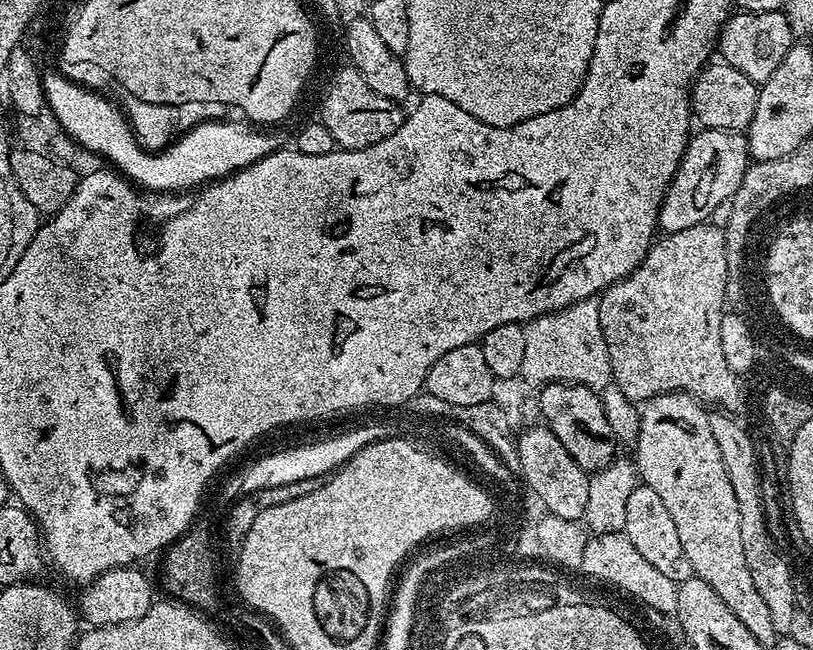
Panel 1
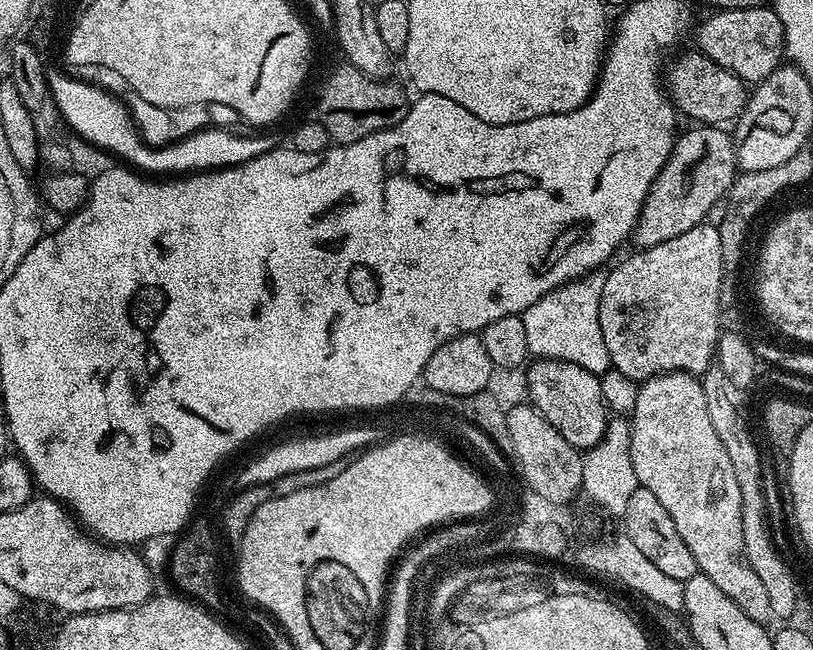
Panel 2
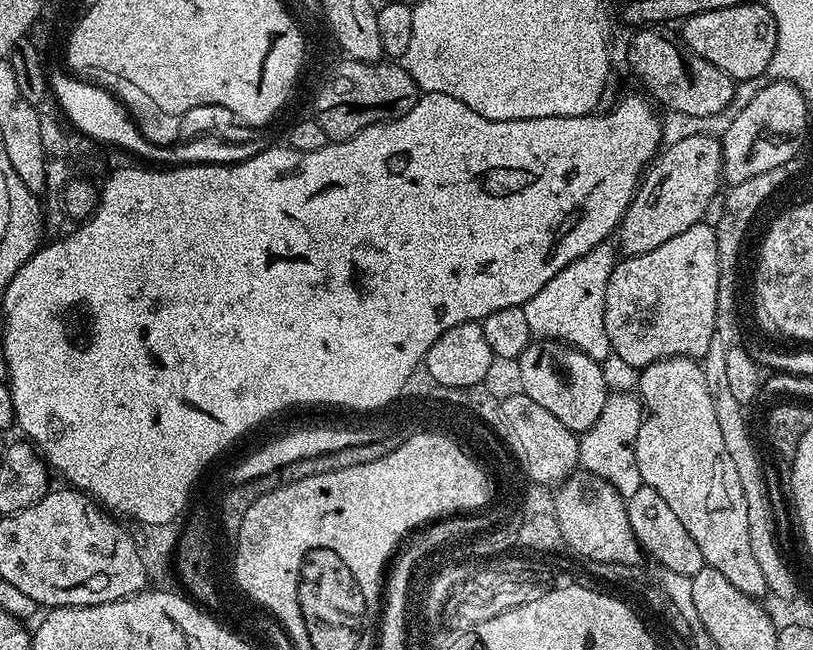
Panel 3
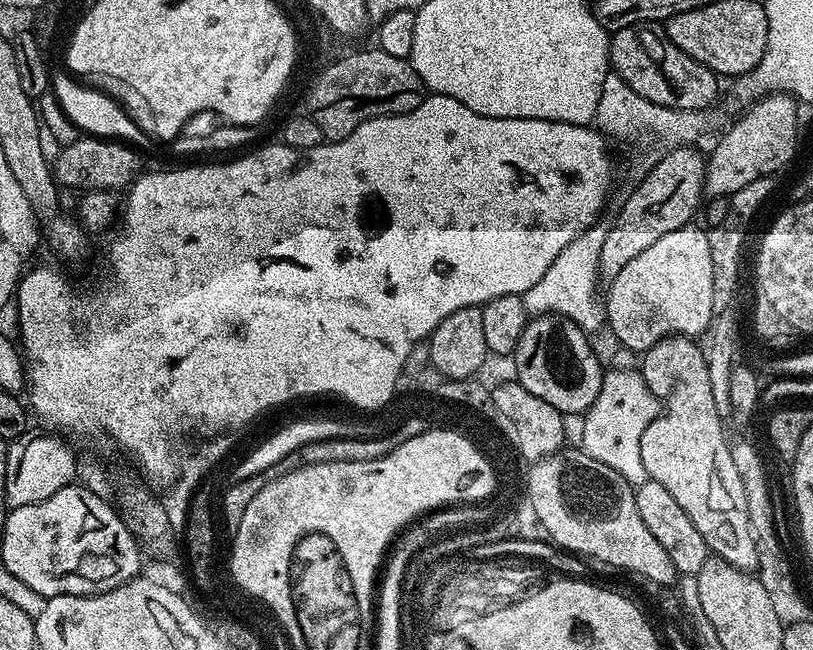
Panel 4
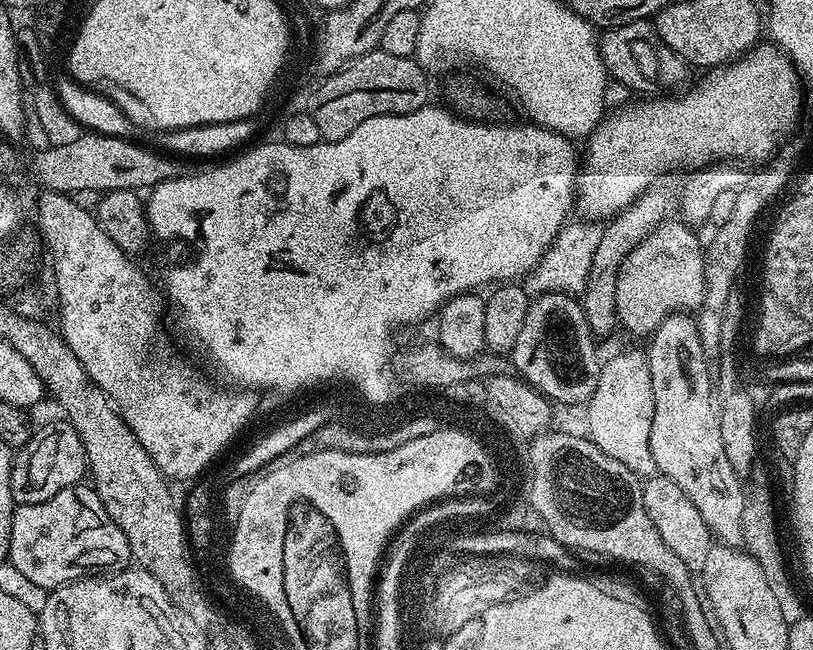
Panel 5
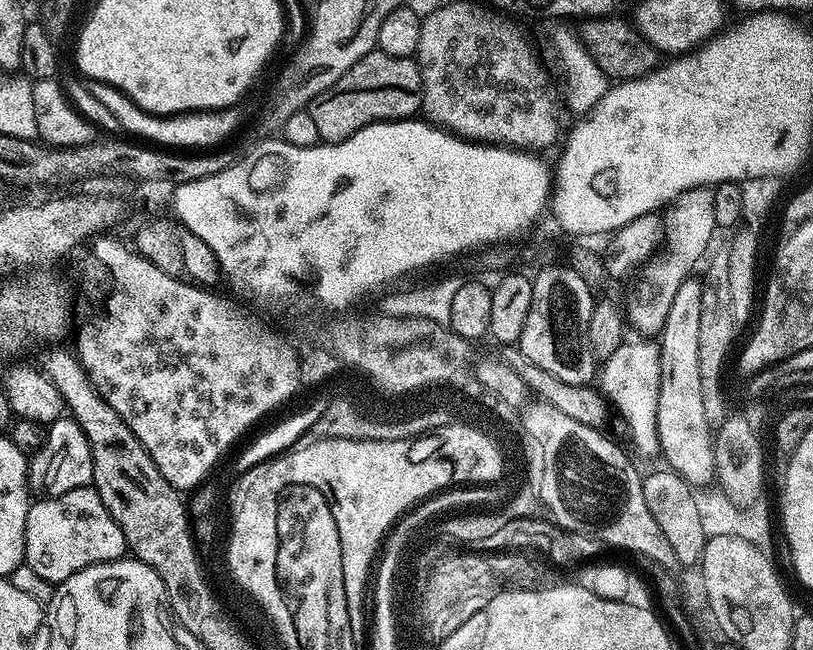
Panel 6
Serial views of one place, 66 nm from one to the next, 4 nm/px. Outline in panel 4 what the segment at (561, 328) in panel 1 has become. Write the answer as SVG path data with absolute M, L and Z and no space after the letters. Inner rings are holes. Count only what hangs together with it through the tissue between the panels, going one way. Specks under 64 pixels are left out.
M598 222L582 233L574 242L570 242L553 265L546 270L540 282L536 286L530 286L530 290L521 296L526 311L531 315L561 315L572 320L581 329L589 334L602 328L606 322L606 314L603 305L598 299L596 292L599 282L598 259L601 257L603 243L606 242L606 234L609 227Z

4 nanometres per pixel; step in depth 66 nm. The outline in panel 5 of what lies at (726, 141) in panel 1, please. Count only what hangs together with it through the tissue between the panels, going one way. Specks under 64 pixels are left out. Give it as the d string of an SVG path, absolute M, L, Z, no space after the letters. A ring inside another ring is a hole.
M661 178L651 184L647 190L628 208L623 208L604 224L602 240L598 243L597 252L590 263L588 277L582 293L582 303L586 322L590 326L593 337L608 336L612 331L617 331L616 319L616 283L618 270L622 262L645 238L660 224L673 219L680 210L681 185L675 184L669 178Z

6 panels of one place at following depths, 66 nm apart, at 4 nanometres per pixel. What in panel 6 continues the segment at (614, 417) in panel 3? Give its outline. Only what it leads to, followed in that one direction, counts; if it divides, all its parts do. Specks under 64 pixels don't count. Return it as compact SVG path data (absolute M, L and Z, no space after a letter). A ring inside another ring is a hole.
M652 338L629 339L620 344L610 358L603 361L598 372L598 388L609 405L616 407L618 415L628 427L628 436L636 447L635 455L661 455L656 415L658 414L658 390L660 389L660 346Z

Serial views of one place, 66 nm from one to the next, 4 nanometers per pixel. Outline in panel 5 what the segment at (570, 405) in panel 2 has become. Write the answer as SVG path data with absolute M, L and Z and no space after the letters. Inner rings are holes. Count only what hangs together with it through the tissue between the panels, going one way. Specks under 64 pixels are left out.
M542 293L528 305L518 342L510 353L510 364L517 368L513 369L527 384L549 401L557 405L583 405L594 394L602 367L602 356L596 353L595 343L597 341L586 322L583 303L575 295Z

